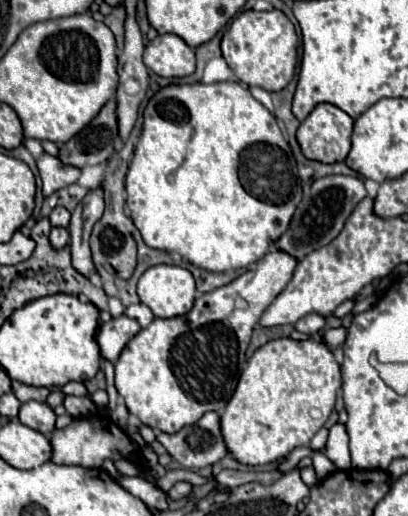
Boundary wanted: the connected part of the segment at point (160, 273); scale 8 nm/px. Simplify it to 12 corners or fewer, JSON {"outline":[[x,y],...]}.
{"outline":[[175,264],[151,266],[137,284],[157,318],[187,314],[195,280]]}

